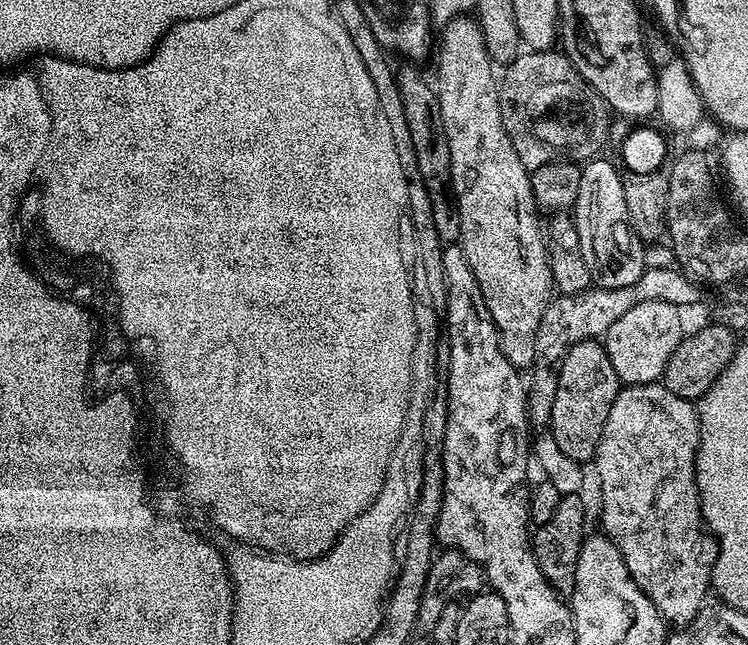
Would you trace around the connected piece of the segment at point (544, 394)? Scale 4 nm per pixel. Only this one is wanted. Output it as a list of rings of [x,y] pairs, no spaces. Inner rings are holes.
[[[648,266],[645,267],[642,278],[634,282],[634,286],[593,286],[576,296],[557,295],[548,303],[542,314],[542,322],[538,322],[538,334],[534,338],[534,362],[530,372],[532,384],[530,380],[530,387],[526,392],[528,423],[533,429],[552,423],[554,394],[558,394],[558,374],[569,348],[584,340],[603,338],[610,326],[614,326],[614,322],[618,322],[618,318],[622,318],[622,314],[626,314],[626,310],[630,310],[630,306],[638,302],[670,302],[681,310],[687,309],[687,304],[699,302],[701,285],[687,271],[676,268]]]

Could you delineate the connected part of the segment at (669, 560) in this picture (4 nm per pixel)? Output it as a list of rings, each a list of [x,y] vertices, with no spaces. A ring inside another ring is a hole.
[[[663,383],[630,384],[621,387],[620,393],[610,406],[610,414],[606,414],[606,426],[602,426],[602,438],[598,442],[598,450],[594,457],[596,476],[600,479],[600,520],[604,523],[603,535],[614,541],[622,558],[626,562],[626,570],[634,578],[636,585],[644,591],[646,598],[654,602],[654,606],[664,615],[665,621],[672,626],[683,626],[691,623],[697,612],[705,606],[710,596],[712,567],[716,561],[716,537],[706,530],[704,516],[700,512],[700,491],[696,485],[696,451],[700,445],[700,418],[698,408],[693,401],[678,398],[678,394],[670,394]]]

